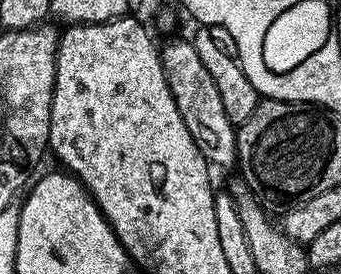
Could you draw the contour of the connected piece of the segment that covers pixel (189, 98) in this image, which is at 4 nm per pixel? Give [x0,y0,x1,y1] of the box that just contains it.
[159,37,239,169]

